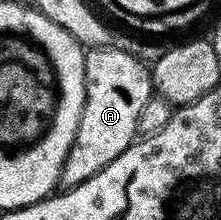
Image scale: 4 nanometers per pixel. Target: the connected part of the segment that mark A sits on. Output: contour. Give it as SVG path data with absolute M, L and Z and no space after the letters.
M93 47L85 54L85 105L77 133L73 137L73 145L69 149L69 157L65 157L65 165L61 169L59 181L64 188L81 185L81 181L101 173L101 169L105 169L109 161L117 161L117 157L121 157L121 153L125 153L125 149L136 142L141 109L145 109L145 101L153 97L151 73L148 64L145 65L137 56L122 51L121 47Z

